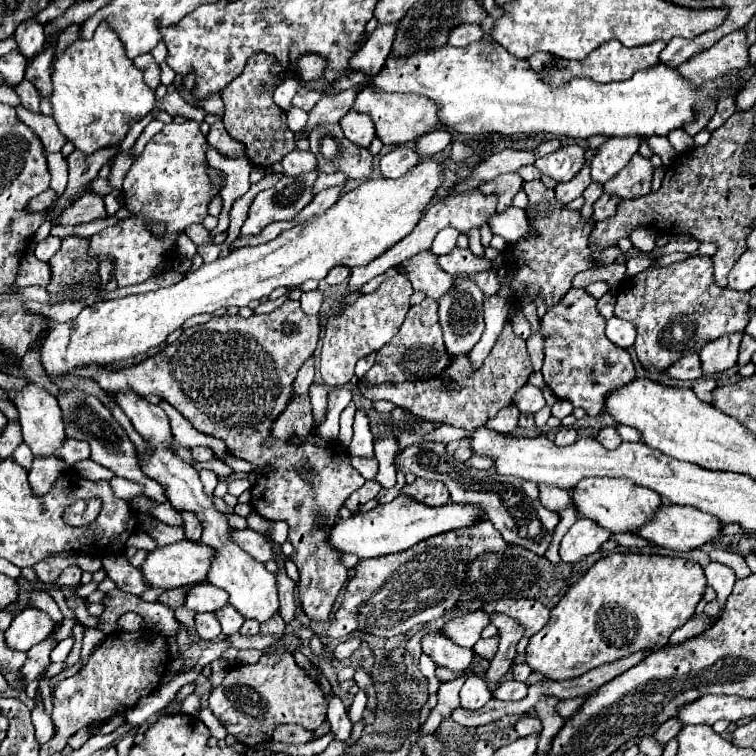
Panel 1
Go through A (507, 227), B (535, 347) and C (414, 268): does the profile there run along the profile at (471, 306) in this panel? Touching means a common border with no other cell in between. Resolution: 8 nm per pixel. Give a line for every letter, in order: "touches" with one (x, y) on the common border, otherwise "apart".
A: apart
B: apart
C: touches (450, 290)

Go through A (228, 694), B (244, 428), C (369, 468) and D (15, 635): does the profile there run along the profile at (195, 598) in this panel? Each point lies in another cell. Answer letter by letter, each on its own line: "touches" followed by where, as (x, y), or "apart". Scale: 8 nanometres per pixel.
A: apart
B: apart
C: apart
D: apart

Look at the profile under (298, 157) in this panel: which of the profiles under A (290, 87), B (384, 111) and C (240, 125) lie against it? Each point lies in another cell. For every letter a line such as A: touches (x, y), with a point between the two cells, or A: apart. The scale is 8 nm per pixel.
A: apart
B: apart
C: touches (287, 154)

